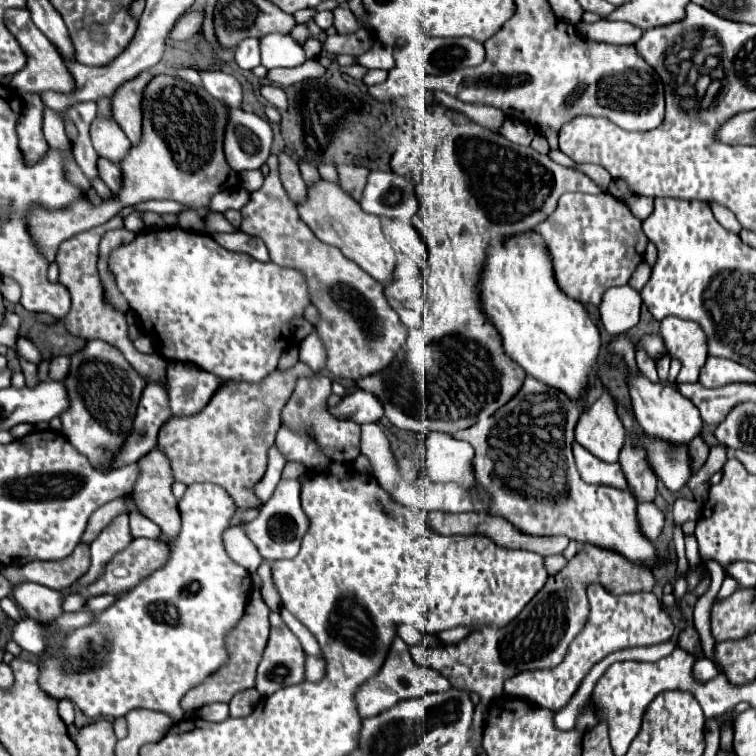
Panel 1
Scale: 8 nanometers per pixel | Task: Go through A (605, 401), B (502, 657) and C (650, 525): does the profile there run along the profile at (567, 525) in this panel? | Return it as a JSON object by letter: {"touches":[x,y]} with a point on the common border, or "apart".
{"A":{"touches":[576,424]},"B":{"touches":[617,552]},"C":{"touches":[638,525]}}

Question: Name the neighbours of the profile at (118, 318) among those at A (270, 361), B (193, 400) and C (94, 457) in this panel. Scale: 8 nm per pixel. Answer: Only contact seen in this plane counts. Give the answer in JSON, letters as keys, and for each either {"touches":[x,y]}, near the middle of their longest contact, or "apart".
{"A":{"touches":[161,356]},"B":{"touches":[166,374]},"C":{"touches":[123,356]}}

